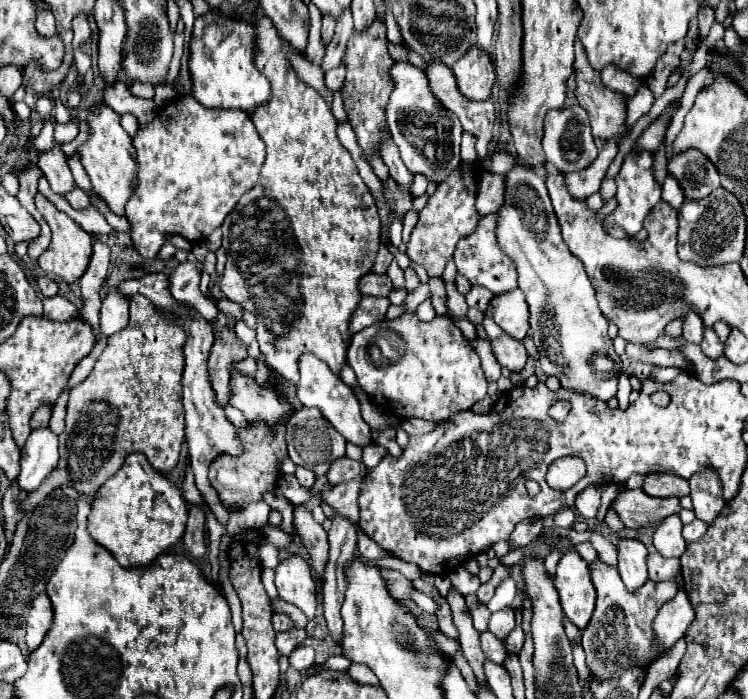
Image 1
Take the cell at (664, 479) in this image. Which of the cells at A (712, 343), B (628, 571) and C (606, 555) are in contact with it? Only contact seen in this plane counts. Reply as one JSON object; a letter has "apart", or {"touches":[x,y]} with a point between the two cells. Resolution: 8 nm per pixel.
{"A":"apart","B":"apart","C":"apart"}

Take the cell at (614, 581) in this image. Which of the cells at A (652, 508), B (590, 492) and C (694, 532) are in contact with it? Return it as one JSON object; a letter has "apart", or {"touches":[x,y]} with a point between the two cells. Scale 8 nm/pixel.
{"A":"apart","B":"apart","C":"apart"}

